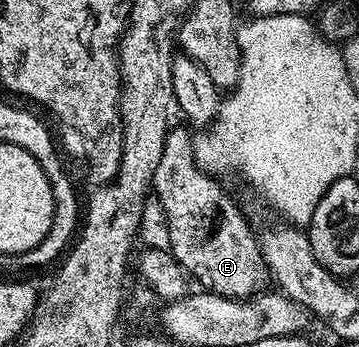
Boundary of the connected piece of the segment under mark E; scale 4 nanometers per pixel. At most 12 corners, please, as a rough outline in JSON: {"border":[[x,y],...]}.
{"border":[[169,130],[152,179],[167,247],[203,291],[270,284],[257,233],[193,139]]}

